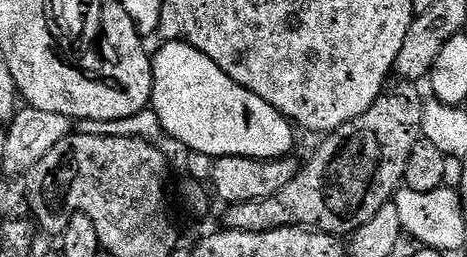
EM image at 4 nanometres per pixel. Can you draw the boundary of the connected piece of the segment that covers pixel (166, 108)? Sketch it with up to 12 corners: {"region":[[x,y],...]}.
{"region":[[182,39],[152,54],[164,136],[290,156],[294,126]]}

